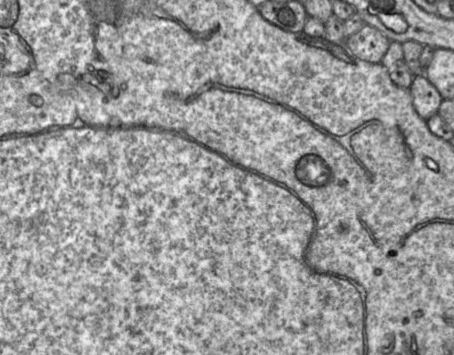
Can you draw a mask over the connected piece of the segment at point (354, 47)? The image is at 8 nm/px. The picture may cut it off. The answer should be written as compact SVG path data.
M366 24L345 40L346 47L355 57L370 63L381 63L390 42L381 31Z

